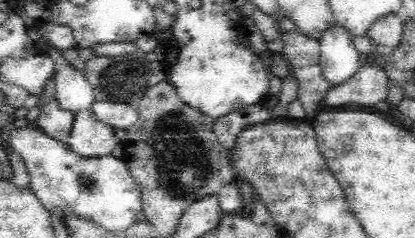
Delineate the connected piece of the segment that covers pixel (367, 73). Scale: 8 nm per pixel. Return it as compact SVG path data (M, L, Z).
M375 62L361 66L353 78L343 84L331 86L323 104L329 106L373 106L377 102L385 102L389 90L389 76L387 72L377 66Z

